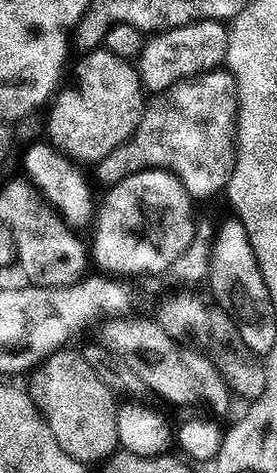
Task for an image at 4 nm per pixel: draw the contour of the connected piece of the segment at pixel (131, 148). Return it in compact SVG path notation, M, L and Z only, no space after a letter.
M217 69L207 71L205 75L196 75L192 79L184 79L180 83L176 83L172 87L168 87L165 91L153 94L150 102L144 108L144 115L140 118L140 123L136 127L136 132L122 145L118 145L118 149L114 149L106 158L101 159L95 164L96 179L100 183L104 183L105 188L113 187L118 181L122 181L126 177L130 177L139 171L169 171L174 177L178 177L178 181L186 189L186 193L192 196L193 200L208 199L211 195L216 195L225 190L230 181L230 173L234 169L234 161L236 160L236 82L234 77L226 69Z

